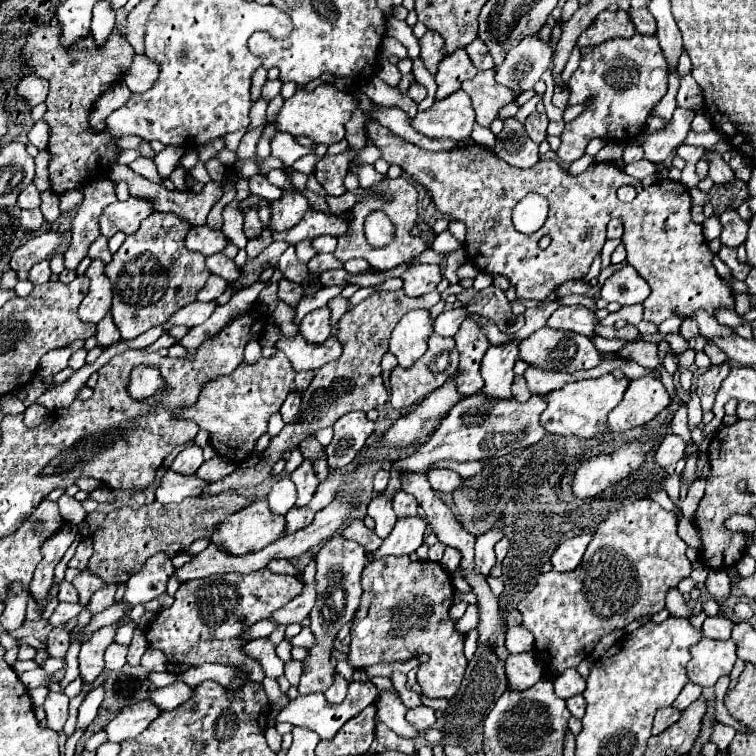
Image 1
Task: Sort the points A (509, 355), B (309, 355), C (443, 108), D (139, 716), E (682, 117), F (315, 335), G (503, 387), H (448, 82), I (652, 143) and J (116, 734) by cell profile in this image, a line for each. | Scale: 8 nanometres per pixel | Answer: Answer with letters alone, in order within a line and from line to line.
A G
B
C
D J
E I
F
H

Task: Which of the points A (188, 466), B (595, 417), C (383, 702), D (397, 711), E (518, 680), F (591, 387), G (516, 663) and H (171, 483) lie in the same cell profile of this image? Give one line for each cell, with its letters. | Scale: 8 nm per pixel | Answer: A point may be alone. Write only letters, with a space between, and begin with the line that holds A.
A
B F
C D
E G
H

